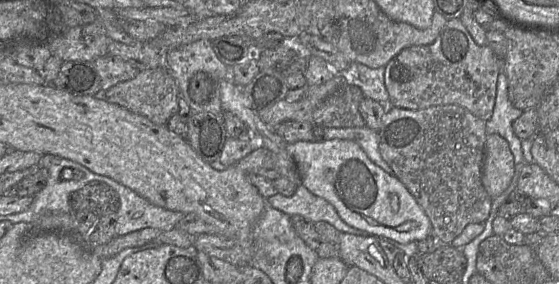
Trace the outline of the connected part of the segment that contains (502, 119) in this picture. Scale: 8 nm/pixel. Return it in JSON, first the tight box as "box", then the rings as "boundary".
{"box":[485,71,524,163],"boundary":[[[501,71],[496,82],[496,94],[491,118],[485,122],[486,134],[498,134],[503,137],[514,157],[514,163],[524,160],[521,140],[515,135],[512,123],[522,111],[515,108],[508,98],[508,82],[506,75]]]}

